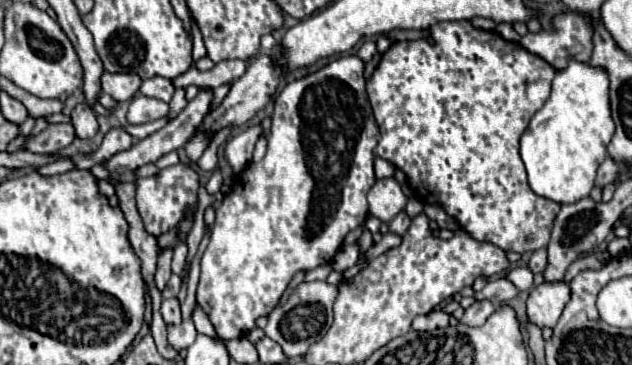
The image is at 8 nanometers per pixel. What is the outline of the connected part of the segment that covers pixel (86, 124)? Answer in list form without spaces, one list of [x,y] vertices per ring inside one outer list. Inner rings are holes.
[[[81,102],[71,112],[71,124],[75,128],[77,138],[93,138],[97,134],[97,118],[87,102]]]

